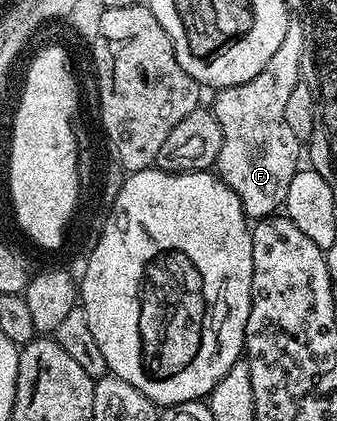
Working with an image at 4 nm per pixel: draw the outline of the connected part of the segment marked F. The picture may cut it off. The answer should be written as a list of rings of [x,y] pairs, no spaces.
[[[288,21],[285,40],[281,40],[281,48],[269,60],[269,64],[253,80],[245,80],[245,84],[236,86],[224,86],[218,91],[213,105],[215,119],[219,121],[221,128],[221,152],[217,156],[214,169],[217,171],[223,183],[241,200],[243,213],[248,219],[258,220],[272,217],[284,205],[286,193],[289,192],[290,181],[297,170],[300,169],[299,146],[301,139],[293,136],[293,128],[285,121],[285,103],[288,102],[293,88],[301,80],[303,69],[301,68],[301,56],[305,48],[307,32],[302,21]]]

